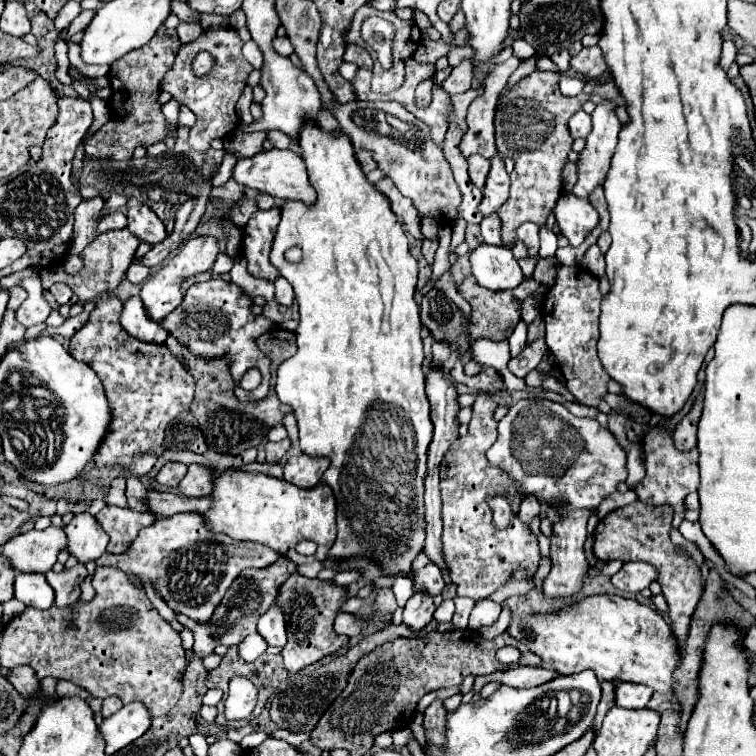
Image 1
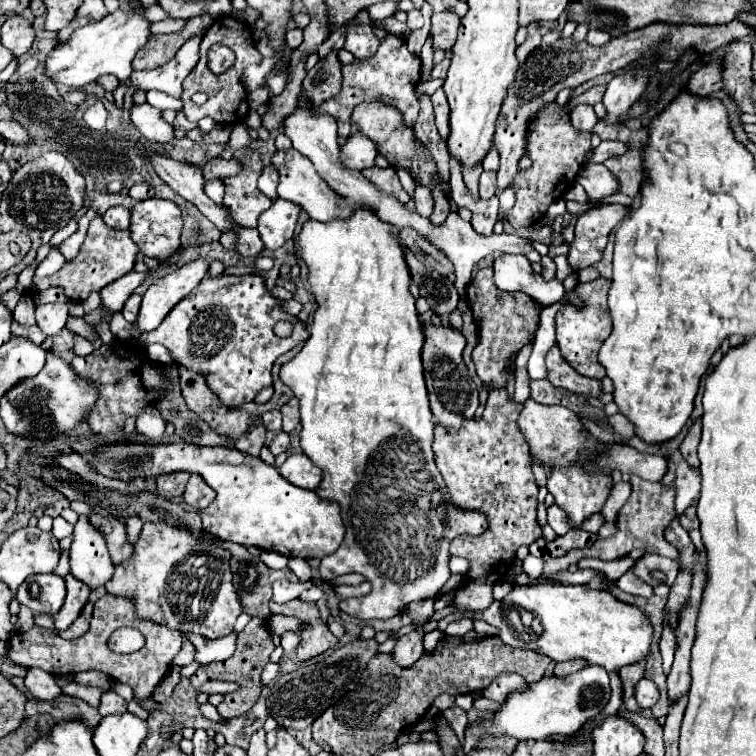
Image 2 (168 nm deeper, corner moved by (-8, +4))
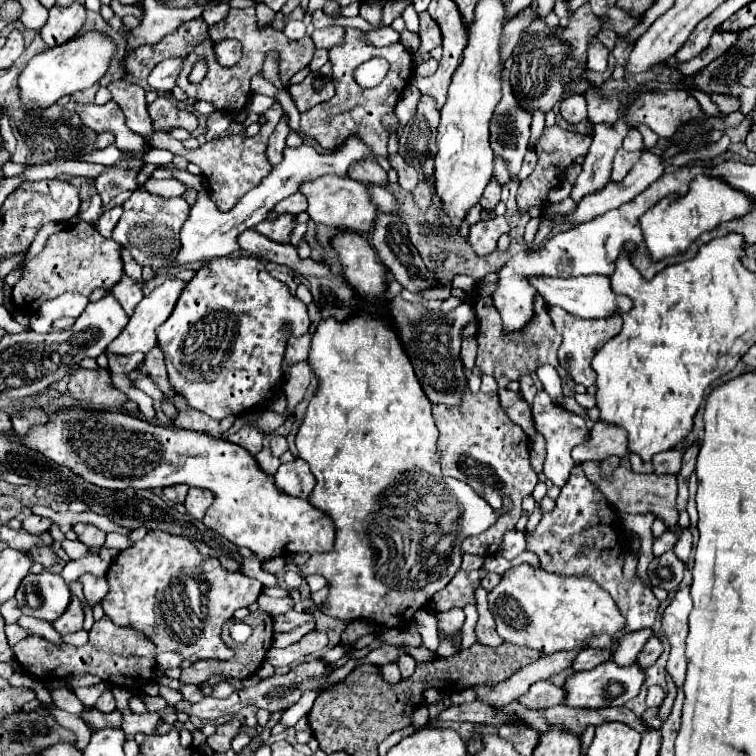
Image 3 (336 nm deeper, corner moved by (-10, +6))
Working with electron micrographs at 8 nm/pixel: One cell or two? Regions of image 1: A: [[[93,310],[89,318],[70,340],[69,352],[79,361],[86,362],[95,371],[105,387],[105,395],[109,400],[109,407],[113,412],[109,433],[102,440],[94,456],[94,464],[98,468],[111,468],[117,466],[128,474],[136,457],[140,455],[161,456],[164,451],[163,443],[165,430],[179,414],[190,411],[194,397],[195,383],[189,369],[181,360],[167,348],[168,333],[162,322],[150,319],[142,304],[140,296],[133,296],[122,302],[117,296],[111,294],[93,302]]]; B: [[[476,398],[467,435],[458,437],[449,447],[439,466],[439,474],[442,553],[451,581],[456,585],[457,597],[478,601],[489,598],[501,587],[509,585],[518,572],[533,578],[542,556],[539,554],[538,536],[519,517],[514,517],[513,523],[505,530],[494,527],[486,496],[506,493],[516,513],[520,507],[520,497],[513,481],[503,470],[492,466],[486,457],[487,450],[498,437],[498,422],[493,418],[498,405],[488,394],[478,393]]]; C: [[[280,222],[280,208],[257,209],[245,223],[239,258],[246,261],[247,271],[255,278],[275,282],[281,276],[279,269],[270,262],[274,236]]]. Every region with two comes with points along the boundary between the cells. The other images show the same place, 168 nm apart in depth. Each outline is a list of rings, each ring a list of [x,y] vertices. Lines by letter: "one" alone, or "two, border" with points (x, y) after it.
A: two, border (124, 302), (121, 305), (119, 317), (121, 326), (130, 335), (139, 339), (161, 343)
B: one
C: one

